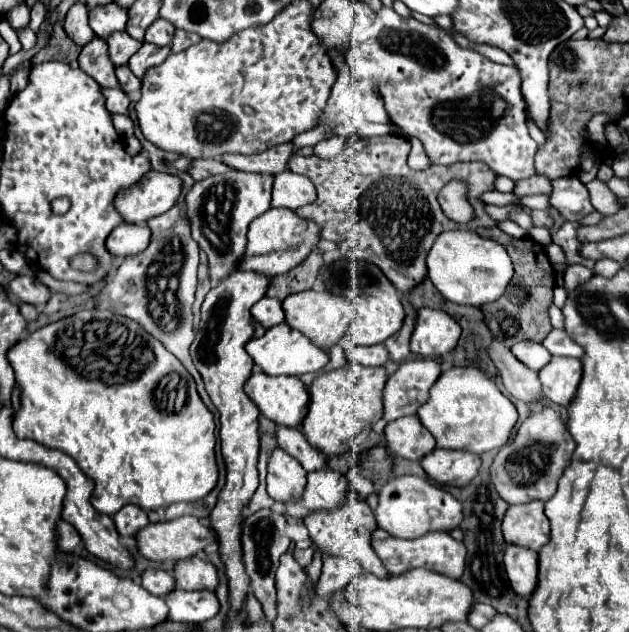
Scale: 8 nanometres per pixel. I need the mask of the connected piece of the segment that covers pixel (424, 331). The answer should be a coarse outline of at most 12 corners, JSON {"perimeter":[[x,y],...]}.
{"perimeter":[[418,309],[410,351],[450,353],[460,325],[444,311]]}

